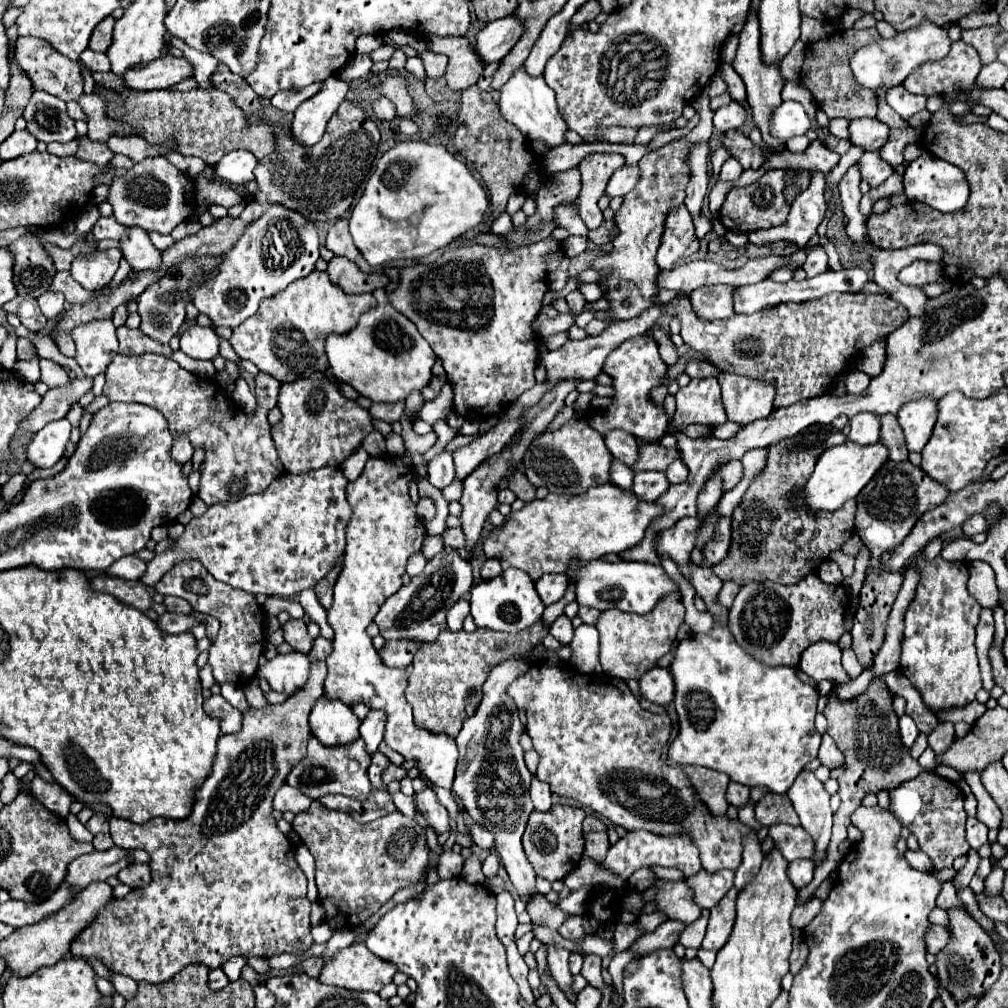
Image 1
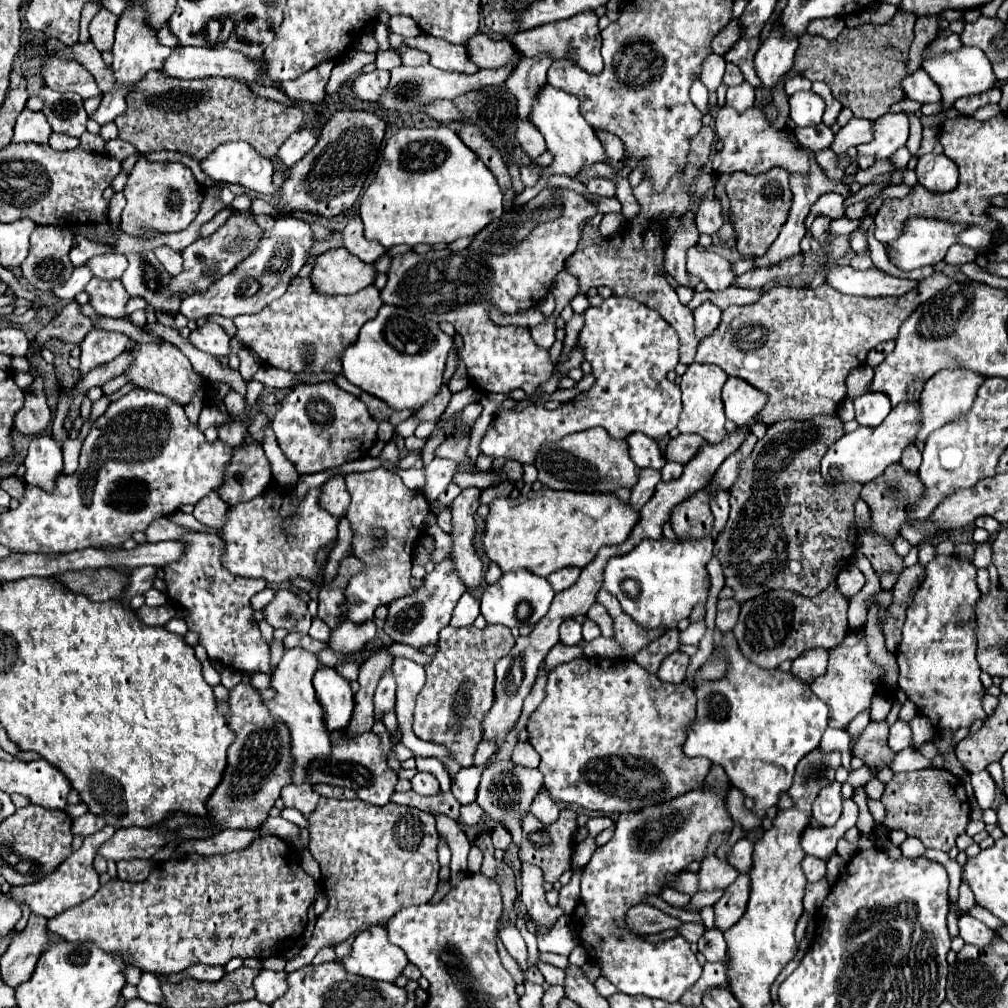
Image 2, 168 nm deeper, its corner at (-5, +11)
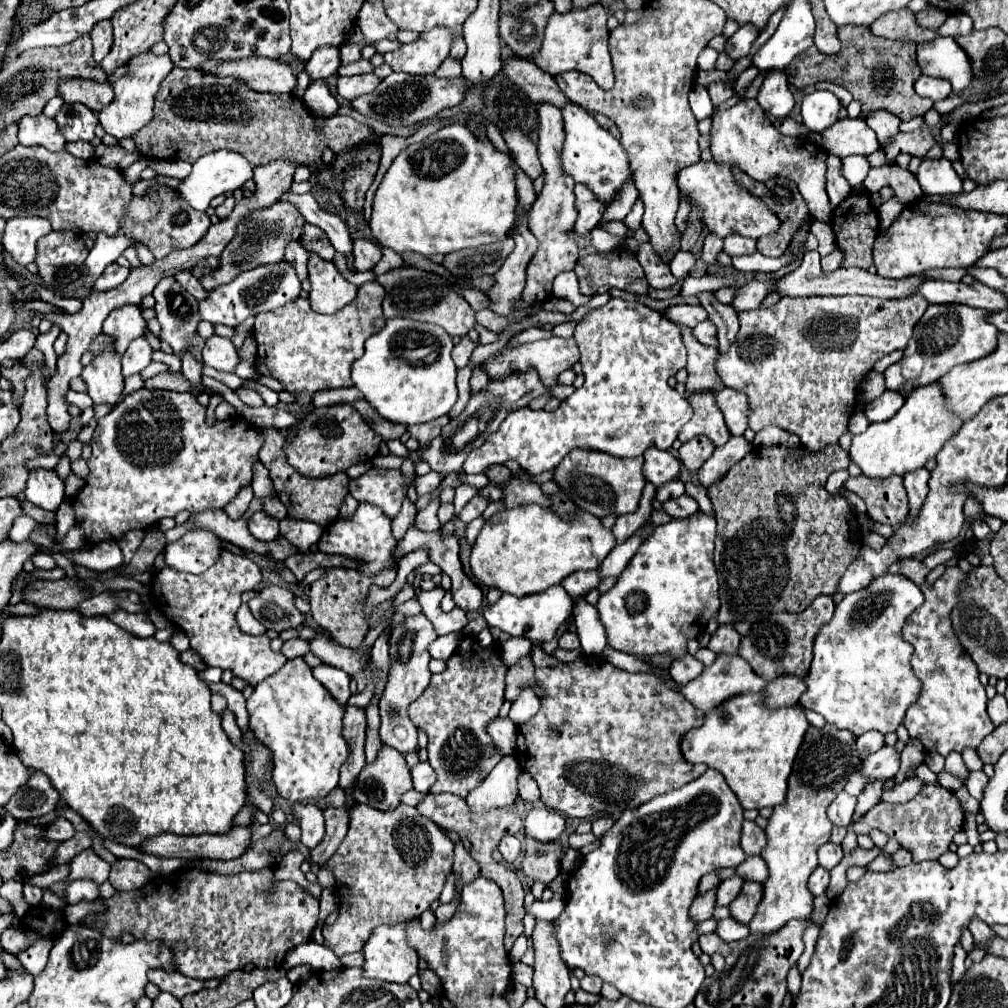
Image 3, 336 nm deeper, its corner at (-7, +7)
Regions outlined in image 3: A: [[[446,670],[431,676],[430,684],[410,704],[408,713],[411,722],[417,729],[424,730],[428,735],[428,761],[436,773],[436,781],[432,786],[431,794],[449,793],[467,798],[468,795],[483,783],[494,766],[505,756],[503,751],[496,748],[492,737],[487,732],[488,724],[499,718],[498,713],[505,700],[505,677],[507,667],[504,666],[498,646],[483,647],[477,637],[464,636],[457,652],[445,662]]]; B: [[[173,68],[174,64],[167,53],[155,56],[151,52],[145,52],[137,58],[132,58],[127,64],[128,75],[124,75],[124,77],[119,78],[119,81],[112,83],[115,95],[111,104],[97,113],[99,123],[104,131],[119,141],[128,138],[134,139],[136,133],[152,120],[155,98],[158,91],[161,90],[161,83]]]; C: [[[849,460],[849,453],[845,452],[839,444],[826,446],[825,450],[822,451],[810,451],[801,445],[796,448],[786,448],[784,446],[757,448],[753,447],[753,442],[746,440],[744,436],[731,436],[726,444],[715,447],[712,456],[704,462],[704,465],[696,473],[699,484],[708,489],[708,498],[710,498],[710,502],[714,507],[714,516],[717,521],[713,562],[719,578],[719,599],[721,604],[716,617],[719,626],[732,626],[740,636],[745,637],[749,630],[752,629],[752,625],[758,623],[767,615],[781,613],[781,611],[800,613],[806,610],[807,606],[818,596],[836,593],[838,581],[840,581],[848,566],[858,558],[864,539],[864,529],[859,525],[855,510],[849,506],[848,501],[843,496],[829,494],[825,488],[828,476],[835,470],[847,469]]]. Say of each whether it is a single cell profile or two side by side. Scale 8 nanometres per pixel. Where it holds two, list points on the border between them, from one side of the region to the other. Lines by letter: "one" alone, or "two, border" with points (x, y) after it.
A: one
B: one
C: two, border (753, 449), (736, 461), (708, 488)

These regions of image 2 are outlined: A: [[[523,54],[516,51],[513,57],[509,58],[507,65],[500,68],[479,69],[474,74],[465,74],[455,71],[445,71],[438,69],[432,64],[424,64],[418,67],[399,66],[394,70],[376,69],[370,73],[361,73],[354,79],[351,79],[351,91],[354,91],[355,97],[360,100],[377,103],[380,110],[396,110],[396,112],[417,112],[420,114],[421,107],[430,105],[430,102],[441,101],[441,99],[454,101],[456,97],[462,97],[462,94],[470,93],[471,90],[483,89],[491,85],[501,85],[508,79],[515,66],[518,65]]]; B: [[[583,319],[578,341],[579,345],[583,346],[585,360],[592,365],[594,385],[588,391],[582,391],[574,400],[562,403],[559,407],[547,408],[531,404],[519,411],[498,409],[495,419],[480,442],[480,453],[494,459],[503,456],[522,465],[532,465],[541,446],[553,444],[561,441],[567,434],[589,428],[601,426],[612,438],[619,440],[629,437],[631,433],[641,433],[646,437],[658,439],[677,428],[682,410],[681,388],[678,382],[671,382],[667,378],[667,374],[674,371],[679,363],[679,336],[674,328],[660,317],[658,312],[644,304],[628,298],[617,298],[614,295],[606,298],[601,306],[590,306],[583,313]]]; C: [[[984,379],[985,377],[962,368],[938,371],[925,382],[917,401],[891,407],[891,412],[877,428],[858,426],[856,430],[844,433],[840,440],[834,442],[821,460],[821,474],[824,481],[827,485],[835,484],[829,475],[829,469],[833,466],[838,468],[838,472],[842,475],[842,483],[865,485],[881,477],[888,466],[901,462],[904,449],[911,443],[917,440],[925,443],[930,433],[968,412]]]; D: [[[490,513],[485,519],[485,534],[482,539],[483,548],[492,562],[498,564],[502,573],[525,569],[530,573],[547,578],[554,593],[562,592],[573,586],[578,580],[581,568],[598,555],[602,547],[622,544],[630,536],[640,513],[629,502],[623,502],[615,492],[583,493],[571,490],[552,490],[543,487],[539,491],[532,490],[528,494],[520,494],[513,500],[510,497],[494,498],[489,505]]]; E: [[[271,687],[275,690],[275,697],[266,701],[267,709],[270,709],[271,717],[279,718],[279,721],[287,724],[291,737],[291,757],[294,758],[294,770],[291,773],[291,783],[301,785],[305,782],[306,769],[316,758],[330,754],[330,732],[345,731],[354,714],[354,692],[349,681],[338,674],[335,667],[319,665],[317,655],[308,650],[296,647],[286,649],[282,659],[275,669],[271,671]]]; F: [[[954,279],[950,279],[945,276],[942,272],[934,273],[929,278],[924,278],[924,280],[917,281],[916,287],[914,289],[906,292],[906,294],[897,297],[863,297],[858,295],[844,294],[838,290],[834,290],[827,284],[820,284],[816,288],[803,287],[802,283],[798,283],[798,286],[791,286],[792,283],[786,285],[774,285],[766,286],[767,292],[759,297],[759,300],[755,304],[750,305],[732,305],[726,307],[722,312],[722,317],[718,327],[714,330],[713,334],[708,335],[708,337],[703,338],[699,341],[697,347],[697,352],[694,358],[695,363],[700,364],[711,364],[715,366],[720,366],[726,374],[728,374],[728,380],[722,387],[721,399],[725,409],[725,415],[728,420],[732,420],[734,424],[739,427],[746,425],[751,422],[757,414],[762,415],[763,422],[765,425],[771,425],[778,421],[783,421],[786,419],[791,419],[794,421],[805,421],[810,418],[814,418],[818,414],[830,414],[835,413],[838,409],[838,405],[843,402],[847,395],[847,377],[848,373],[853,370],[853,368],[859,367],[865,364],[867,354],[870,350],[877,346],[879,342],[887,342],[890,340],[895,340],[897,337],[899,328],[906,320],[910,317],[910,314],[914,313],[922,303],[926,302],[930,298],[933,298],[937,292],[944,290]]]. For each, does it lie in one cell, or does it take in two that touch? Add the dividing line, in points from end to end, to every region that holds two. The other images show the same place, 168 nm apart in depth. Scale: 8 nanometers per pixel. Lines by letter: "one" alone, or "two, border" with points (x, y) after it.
A: two, border (391, 71), (385, 92), (377, 102)
B: one
C: two, border (917, 401), (920, 418), (920, 424), (916, 433), (917, 439)
D: two, border (580, 569), (577, 566), (562, 567), (552, 571), (546, 577)
E: two, border (319, 665), (312, 675), (312, 685), (315, 697), (322, 711), (323, 723), (330, 731)
F: two, border (729, 377), (741, 377), (766, 395), (766, 403), (759, 413)

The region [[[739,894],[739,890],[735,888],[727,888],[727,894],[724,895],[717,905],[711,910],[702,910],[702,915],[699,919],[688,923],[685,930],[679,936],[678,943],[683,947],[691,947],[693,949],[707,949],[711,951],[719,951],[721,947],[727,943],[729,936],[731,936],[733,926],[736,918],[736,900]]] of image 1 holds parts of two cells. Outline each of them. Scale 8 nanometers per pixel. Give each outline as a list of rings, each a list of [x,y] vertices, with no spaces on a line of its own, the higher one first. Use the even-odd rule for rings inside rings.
[[[735,886],[733,888],[727,888],[727,894],[710,910],[706,933],[701,944],[702,949],[717,952],[721,950],[721,947],[729,940],[736,918],[736,900],[738,894],[739,890],[737,890]]]
[[[702,910],[702,915],[699,919],[693,921],[693,923],[688,923],[681,936],[679,936],[678,943],[685,948],[691,947],[697,950],[701,948],[706,933],[709,914],[710,910]]]

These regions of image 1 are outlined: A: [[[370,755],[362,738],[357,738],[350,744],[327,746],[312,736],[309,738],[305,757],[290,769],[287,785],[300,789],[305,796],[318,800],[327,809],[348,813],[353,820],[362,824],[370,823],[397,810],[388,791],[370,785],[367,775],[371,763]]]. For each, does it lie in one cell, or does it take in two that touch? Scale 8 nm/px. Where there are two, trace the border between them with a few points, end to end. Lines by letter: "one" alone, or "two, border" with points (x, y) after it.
A: two, border (372, 787), (371, 794), (365, 800), (353, 799), (340, 793), (324, 794), (318, 800)

